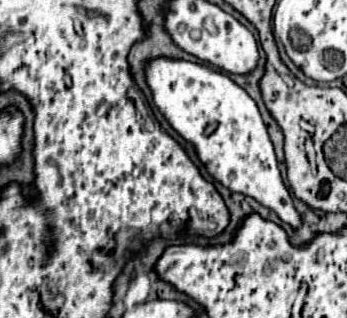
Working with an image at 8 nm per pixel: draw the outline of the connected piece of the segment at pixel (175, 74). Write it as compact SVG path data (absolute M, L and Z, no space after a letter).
M156 59L156 61L152 61L148 65L146 75L148 75L148 85L152 89L152 95L154 95L154 103L164 113L164 117L168 119L168 123L186 141L194 143L196 153L198 153L200 161L206 165L208 173L216 181L220 181L226 189L230 189L234 193L248 195L248 197L256 199L258 203L262 203L264 207L272 209L274 213L278 213L278 217L284 223L288 223L294 231L298 231L302 227L302 215L292 205L292 197L290 197L288 189L282 183L272 141L268 137L266 125L264 125L262 117L260 117L260 111L258 111L254 99L242 87L238 87L228 75L224 75L220 71L214 71L214 69L206 67L206 65L190 63L190 61Z

